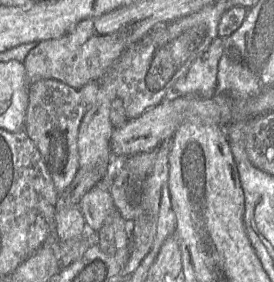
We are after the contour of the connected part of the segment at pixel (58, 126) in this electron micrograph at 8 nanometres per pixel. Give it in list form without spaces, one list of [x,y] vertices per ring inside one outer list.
[[[41,79],[29,84],[24,131],[40,152],[58,193],[73,180],[79,167],[78,132],[86,112],[96,100],[99,81],[72,87],[55,79]]]

